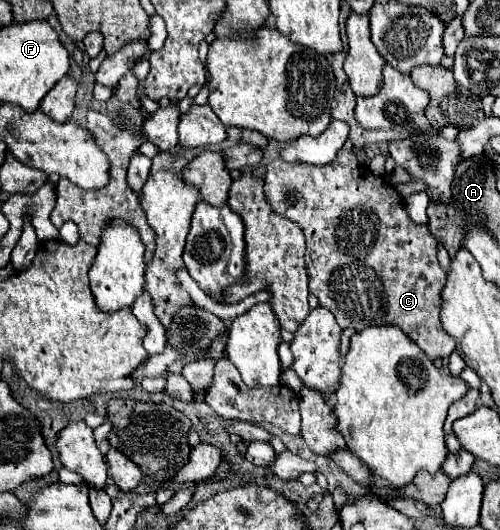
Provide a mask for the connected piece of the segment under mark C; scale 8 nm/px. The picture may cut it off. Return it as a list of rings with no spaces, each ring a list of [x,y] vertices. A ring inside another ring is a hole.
[[[341,149],[341,151],[337,153],[337,161],[333,161],[333,163],[329,163],[329,165],[321,165],[321,167],[311,165],[311,163],[287,163],[287,161],[283,161],[283,159],[271,161],[271,163],[267,165],[263,191],[265,191],[267,203],[271,205],[271,209],[273,209],[277,215],[287,217],[287,219],[291,219],[291,221],[295,221],[295,223],[301,225],[301,229],[303,229],[303,233],[305,233],[305,237],[307,237],[307,261],[305,261],[305,263],[307,263],[307,275],[309,275],[309,293],[319,299],[321,307],[329,309],[329,311],[335,315],[335,319],[337,319],[337,323],[339,323],[341,329],[349,329],[349,327],[351,327],[351,329],[355,329],[355,331],[363,331],[363,329],[373,327],[373,325],[393,325],[393,327],[399,327],[405,335],[411,335],[411,339],[421,347],[421,351],[423,351],[429,359],[435,361],[435,359],[443,359],[443,357],[449,357],[449,355],[451,355],[451,351],[455,349],[455,341],[451,339],[451,335],[447,335],[447,333],[443,331],[441,319],[439,319],[441,303],[443,303],[441,291],[443,291],[443,287],[445,287],[445,279],[447,279],[447,277],[445,277],[445,273],[441,271],[439,261],[437,261],[437,241],[435,241],[433,235],[429,233],[427,225],[419,225],[419,223],[415,223],[415,221],[409,217],[409,213],[407,213],[407,209],[405,209],[405,203],[403,203],[403,197],[395,191],[393,185],[389,185],[389,183],[387,183],[385,179],[381,179],[381,177],[375,177],[371,171],[361,169],[361,165],[359,165],[359,161],[357,161],[357,157],[355,157],[353,151]],[[287,189],[299,191],[299,193],[301,193],[301,201],[297,201],[295,205],[285,203],[285,191],[287,191]]]

